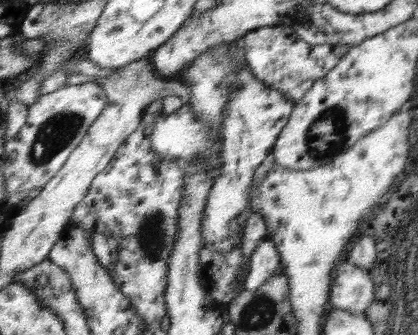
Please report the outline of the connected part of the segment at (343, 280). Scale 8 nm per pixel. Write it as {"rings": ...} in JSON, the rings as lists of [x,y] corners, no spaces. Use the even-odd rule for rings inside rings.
{"rings":[[[344,261],[336,273],[335,286],[332,287],[331,303],[333,308],[347,310],[352,314],[367,314],[376,298],[373,282],[368,274]]]}

